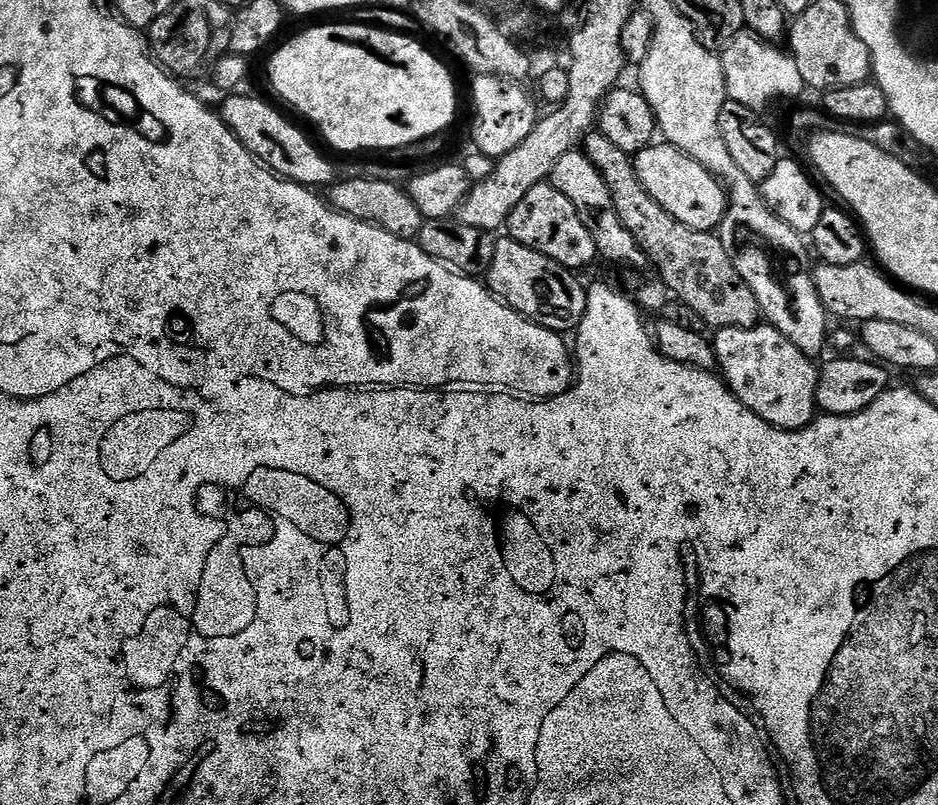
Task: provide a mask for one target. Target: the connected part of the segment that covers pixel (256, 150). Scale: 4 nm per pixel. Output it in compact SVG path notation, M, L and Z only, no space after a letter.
M228 94L223 97L224 105L218 108L228 129L246 146L246 150L255 156L265 168L277 176L291 180L293 184L302 184L313 190L327 189L336 183L336 168L312 145L312 140L296 124L291 124L278 109L256 96Z

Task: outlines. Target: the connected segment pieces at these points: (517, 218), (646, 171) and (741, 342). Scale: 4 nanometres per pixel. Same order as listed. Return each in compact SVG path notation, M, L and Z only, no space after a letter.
M545 182L534 186L518 206L514 206L514 214L510 214L506 232L511 239L522 242L522 246L530 246L530 250L538 250L538 254L546 254L563 268L581 270L597 263L598 253L594 246L594 238L590 238L590 230L586 230L586 222L578 218L578 210L574 210L574 202L562 194L552 183Z
M667 142L653 143L650 148L643 148L635 153L636 169L642 186L646 186L646 194L662 206L682 226L690 226L694 230L716 232L728 209L728 197L724 185L708 173L701 164L694 162L682 150Z
M767 322L754 328L721 328L715 333L714 347L719 375L728 388L758 418L775 428L797 432L818 415L816 391L820 373L813 357L802 354L790 338Z

